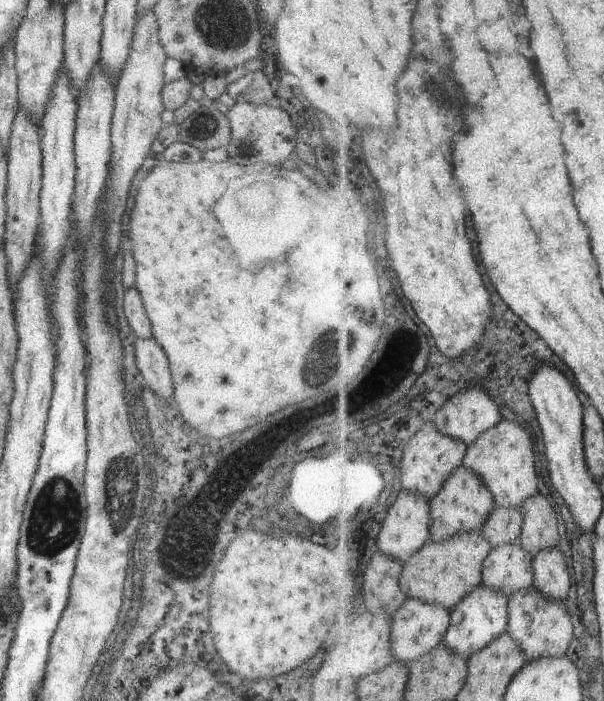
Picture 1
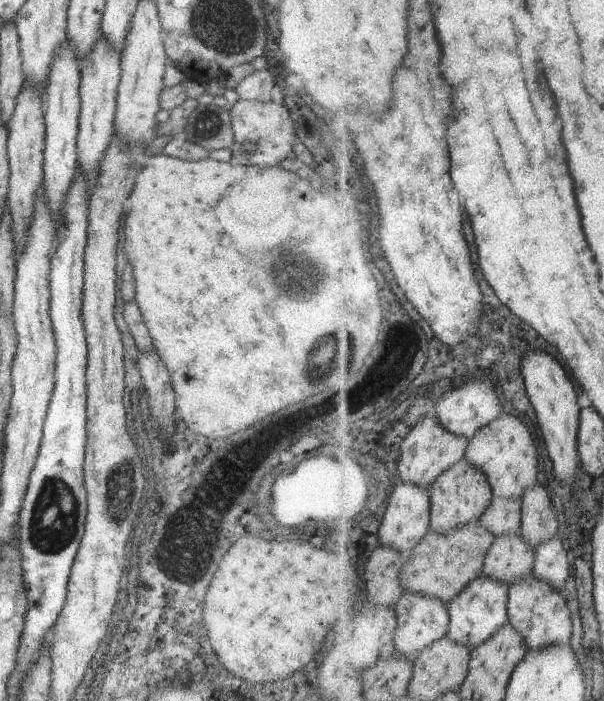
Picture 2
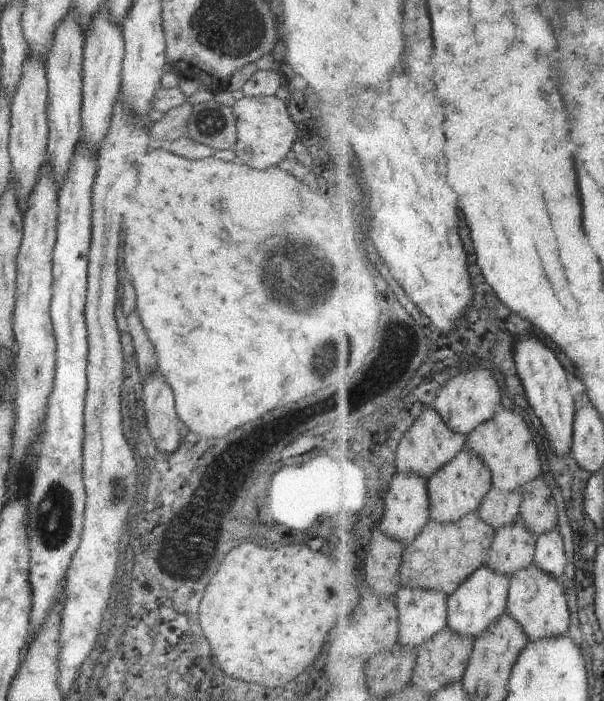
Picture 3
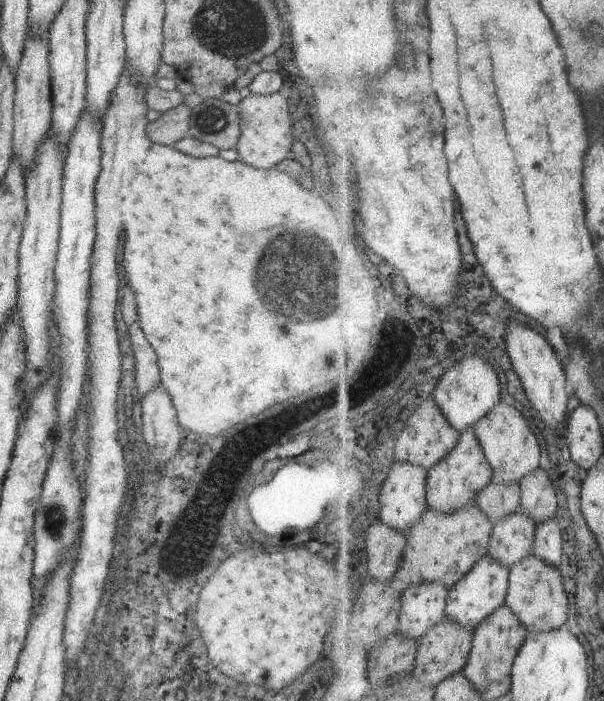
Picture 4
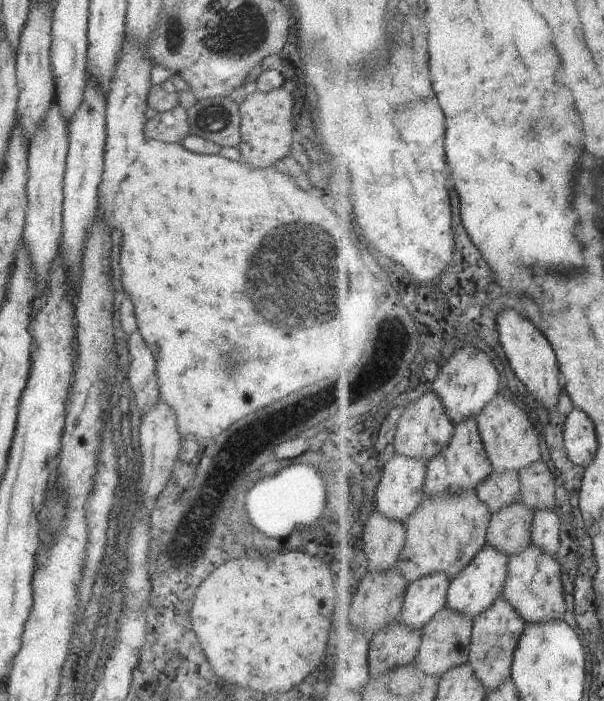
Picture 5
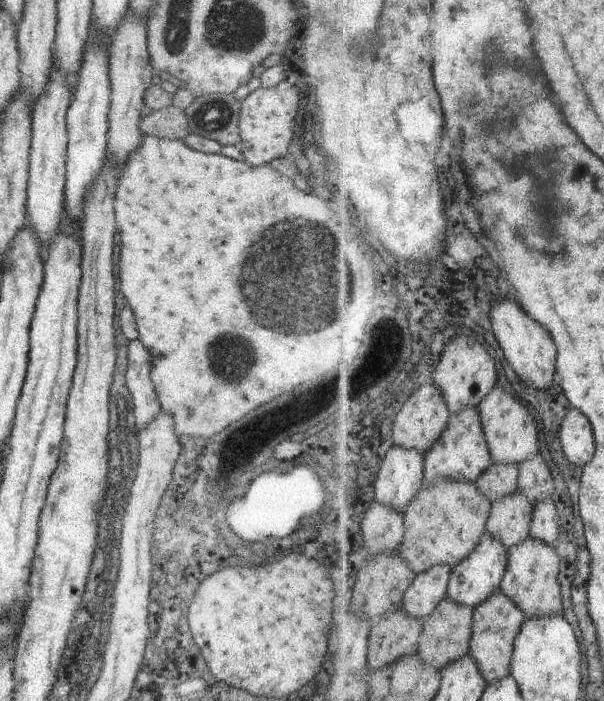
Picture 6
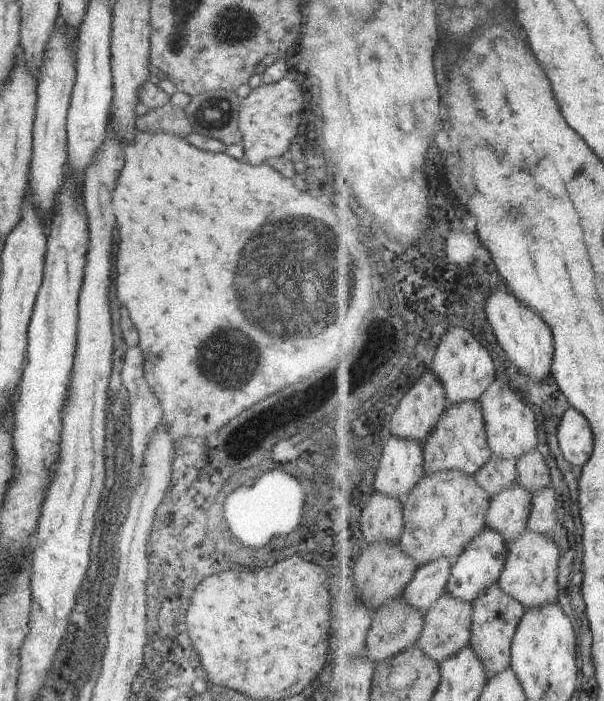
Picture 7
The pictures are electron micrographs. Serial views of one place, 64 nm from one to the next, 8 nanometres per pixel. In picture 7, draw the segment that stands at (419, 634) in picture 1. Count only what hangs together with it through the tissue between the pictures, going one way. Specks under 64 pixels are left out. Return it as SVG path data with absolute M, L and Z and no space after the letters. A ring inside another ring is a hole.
M446 557L422 565L405 590L406 600L424 612L429 611L432 604L438 602L444 592L448 591L453 566L454 562Z

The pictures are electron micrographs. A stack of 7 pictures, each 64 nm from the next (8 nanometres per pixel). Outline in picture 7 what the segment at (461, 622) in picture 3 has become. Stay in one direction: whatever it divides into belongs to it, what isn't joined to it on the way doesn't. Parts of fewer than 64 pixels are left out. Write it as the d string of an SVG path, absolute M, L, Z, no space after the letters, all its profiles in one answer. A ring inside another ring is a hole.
M486 526L480 536L464 550L457 562L454 562L452 578L448 585L448 591L452 592L456 598L466 600L466 602L476 602L484 592L488 592L490 586L498 584L506 562L508 562L509 548L506 538L502 532Z

